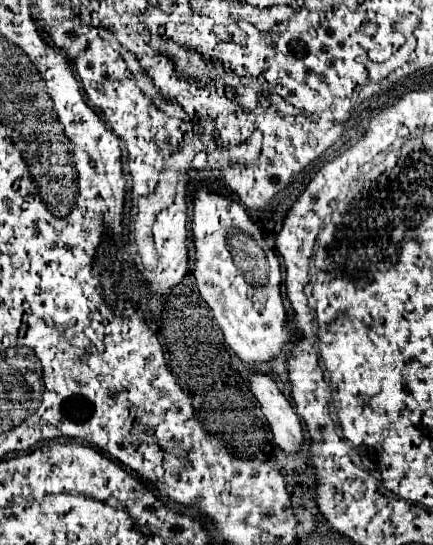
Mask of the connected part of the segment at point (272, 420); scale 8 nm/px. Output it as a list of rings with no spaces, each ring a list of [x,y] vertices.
[[[253,372],[249,378],[249,388],[257,398],[269,428],[273,432],[273,440],[287,454],[297,454],[303,450],[303,430],[299,424],[299,416],[287,398],[279,392],[277,384],[259,372]]]

